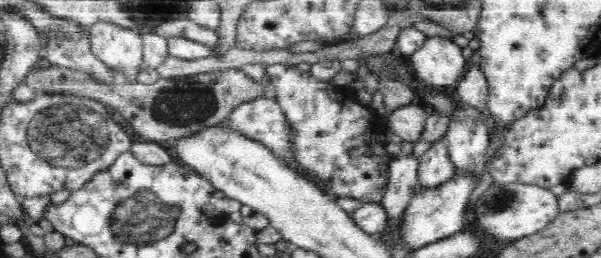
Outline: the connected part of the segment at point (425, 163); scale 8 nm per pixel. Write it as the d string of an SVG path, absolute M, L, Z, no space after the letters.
M444 137L434 142L431 148L420 158L417 179L423 189L434 188L436 185L449 181L457 170L448 156L448 142Z

